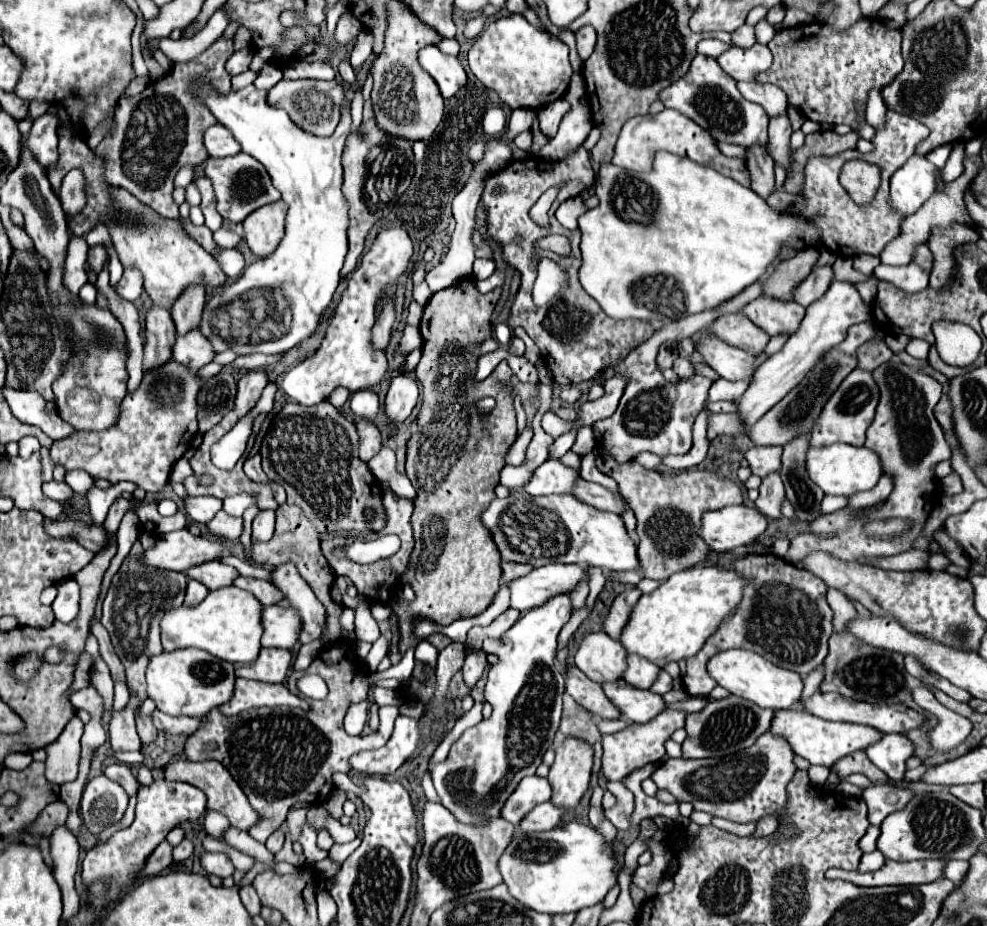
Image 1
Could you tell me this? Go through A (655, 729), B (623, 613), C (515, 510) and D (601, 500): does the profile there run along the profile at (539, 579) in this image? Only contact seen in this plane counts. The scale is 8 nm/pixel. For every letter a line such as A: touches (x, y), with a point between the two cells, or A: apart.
A: apart
B: apart
C: touches (561, 562)
D: apart

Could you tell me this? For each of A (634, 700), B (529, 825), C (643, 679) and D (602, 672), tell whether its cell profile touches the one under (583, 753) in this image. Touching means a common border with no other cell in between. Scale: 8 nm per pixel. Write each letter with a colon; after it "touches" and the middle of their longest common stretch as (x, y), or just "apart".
A: apart
B: touches (555, 806)
C: apart
D: apart

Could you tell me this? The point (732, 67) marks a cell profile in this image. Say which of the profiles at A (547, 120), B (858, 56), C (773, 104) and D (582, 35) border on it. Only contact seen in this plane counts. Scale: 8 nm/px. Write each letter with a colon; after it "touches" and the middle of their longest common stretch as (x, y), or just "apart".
A: apart
B: touches (770, 62)
C: touches (745, 81)
D: apart

